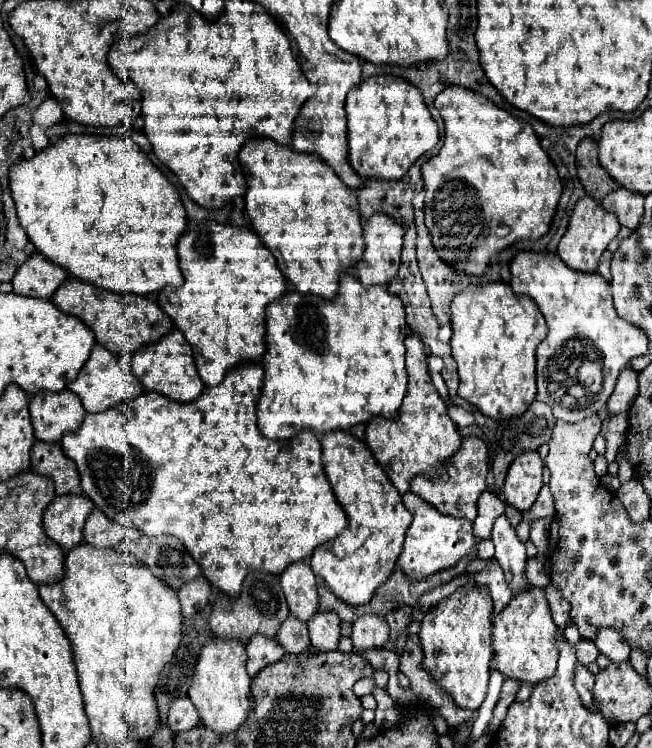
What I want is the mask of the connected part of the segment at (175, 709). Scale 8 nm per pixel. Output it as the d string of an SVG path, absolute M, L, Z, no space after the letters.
M188 696L174 700L174 704L170 706L170 712L168 712L170 730L172 732L184 732L184 730L190 730L198 724L200 724L198 710L194 708L192 700Z

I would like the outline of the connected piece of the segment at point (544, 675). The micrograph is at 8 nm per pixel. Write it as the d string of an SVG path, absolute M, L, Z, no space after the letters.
M530 588L522 596L514 596L512 602L494 618L492 626L492 648L494 668L506 676L526 684L540 684L556 672L558 652L552 636L562 634L550 616L550 608L542 588Z

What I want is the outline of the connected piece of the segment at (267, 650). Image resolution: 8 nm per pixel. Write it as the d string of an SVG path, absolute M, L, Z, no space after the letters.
M254 636L254 640L250 640L250 644L246 644L246 652L248 652L246 670L252 678L264 666L280 660L286 654L286 650L276 640L266 640L266 636Z

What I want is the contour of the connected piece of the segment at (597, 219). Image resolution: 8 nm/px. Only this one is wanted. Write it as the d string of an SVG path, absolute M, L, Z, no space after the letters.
M584 196L582 200L578 200L572 216L570 216L570 224L566 234L560 240L558 246L558 256L562 258L562 262L578 272L598 272L598 262L602 252L608 248L608 244L616 238L620 230L618 218L610 212L606 212L594 198Z

